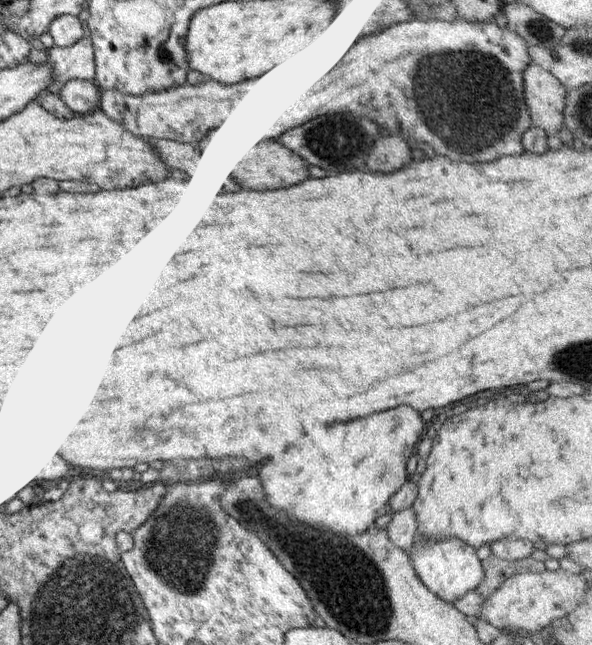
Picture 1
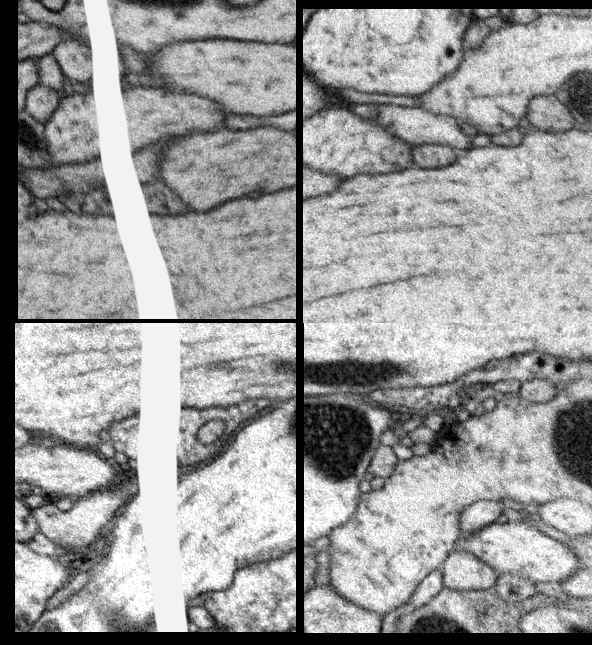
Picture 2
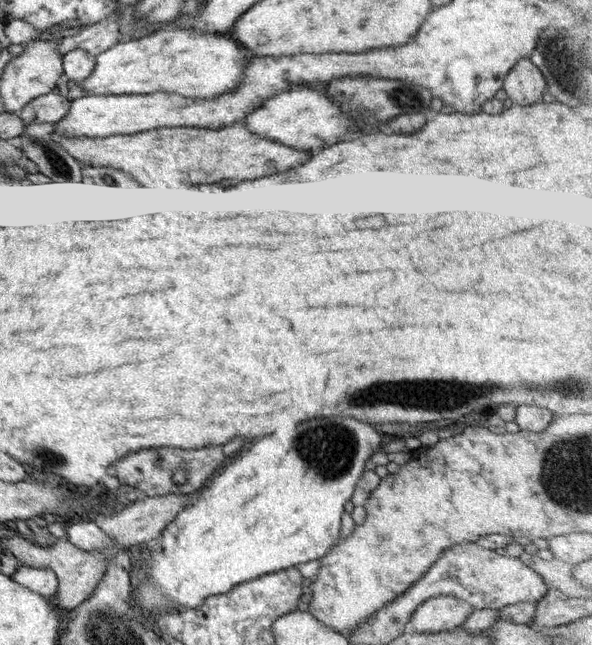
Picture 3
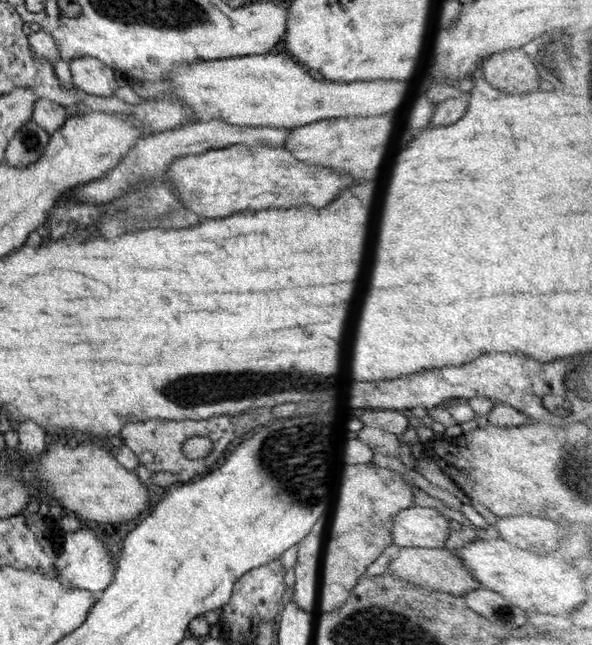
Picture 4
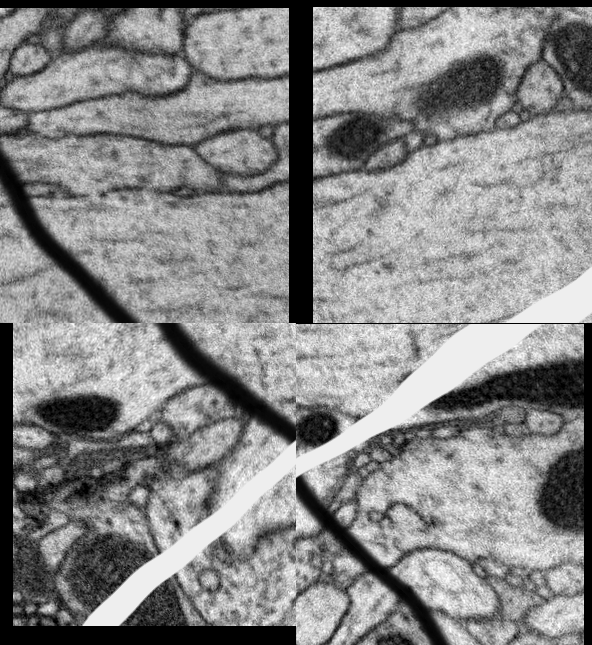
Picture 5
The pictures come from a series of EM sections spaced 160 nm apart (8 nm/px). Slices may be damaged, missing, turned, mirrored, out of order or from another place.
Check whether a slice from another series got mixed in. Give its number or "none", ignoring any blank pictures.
none

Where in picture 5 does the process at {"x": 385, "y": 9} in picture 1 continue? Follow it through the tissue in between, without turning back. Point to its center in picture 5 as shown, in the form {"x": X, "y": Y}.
{"x": 415, "y": 11}

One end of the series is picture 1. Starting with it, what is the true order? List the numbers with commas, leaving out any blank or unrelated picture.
1, 5, 3, 2, 4

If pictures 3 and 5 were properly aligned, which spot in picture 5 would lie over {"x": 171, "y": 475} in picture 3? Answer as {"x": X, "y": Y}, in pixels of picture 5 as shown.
{"x": 202, "y": 407}

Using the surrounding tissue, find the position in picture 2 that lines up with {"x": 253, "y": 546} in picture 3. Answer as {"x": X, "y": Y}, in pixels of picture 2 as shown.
{"x": 282, "y": 516}

